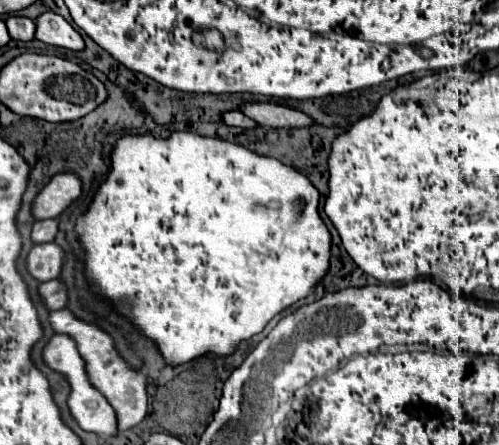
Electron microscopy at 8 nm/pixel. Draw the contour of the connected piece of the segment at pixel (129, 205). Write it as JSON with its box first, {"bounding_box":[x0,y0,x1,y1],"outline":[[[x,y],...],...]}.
{"bounding_box":[76,131,330,365],"outline":[[[176,131],[170,139],[156,139],[150,133],[138,137],[128,135],[116,143],[108,179],[104,181],[104,185],[100,185],[90,209],[86,211],[86,215],[80,217],[76,225],[78,239],[86,249],[86,277],[92,283],[92,291],[98,291],[112,301],[128,305],[128,311],[124,307],[120,311],[124,311],[144,331],[146,337],[156,341],[166,363],[180,365],[204,353],[228,355],[236,349],[240,341],[260,333],[274,315],[278,315],[298,299],[304,299],[328,271],[330,233],[318,213],[318,201],[318,189],[302,173],[282,165],[278,159],[262,157],[242,145],[186,131]]]}

